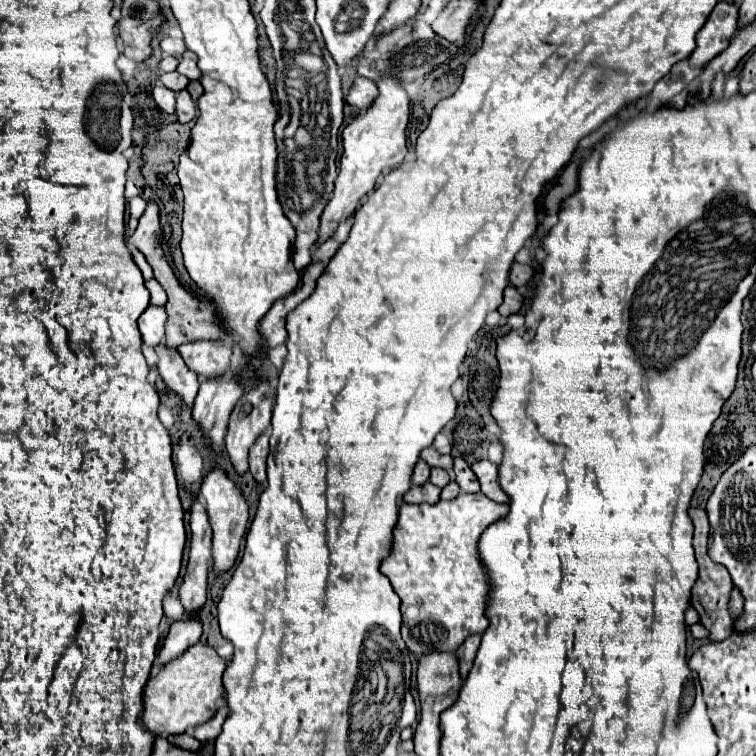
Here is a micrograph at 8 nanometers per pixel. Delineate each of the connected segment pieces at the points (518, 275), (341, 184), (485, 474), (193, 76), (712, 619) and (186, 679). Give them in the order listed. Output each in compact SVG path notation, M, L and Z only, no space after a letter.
M512 264L512 270L510 270L510 284L516 286L516 288L522 288L526 286L534 276L534 268L530 264Z
M384 76L378 82L380 94L374 104L358 114L342 132L344 138L344 154L340 158L340 170L336 178L336 188L332 200L326 204L320 218L320 236L314 248L326 242L338 228L340 222L348 220L356 210L358 202L374 188L374 180L382 172L382 168L394 168L406 158L406 124L408 124L408 96L404 88L390 76Z
M482 458L482 460L478 460L476 464L472 464L472 470L474 470L474 474L478 476L480 486L482 486L482 492L484 492L488 498L492 498L494 502L508 502L508 500L510 500L508 494L506 494L506 492L500 488L500 484L498 484L498 464Z
M186 50L186 52L182 54L182 58L180 58L178 72L180 72L180 74L184 74L186 78L190 78L190 80L198 80L198 78L200 78L200 70L198 70L196 62L198 62L196 54L192 54L190 50Z
M690 508L688 514L690 514L692 524L694 524L694 552L696 552L696 562L700 566L698 580L692 588L690 604L696 608L696 612L700 616L700 624L708 630L708 640L710 642L722 642L732 632L732 618L728 614L726 604L728 604L730 590L732 590L734 584L732 584L732 578L730 578L728 570L724 566L720 566L718 562L712 562L712 558L708 556L708 518L706 518L706 510Z
M200 642L188 648L180 658L168 662L144 688L142 720L146 728L154 734L182 734L186 728L196 728L208 722L218 710L218 700L224 698L224 670L226 660L220 658L214 648Z

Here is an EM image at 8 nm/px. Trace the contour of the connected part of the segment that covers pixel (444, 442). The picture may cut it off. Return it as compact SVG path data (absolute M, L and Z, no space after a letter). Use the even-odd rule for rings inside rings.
M439 433L436 435L432 447L436 449L440 454L450 454L452 450L452 443L448 437Z

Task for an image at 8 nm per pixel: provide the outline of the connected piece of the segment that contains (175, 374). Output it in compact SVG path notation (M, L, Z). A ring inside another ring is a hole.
M164 344L156 348L160 362L158 362L158 370L160 376L164 380L164 384L168 386L168 390L172 390L186 408L192 408L192 402L198 394L198 380L196 374L192 370L186 368L184 360L180 358L178 350L168 350Z

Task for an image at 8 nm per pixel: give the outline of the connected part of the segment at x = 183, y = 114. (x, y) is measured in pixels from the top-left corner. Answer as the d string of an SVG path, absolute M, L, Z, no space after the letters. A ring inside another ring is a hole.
M180 90L176 94L176 114L178 114L180 124L186 124L196 116L196 104L192 102L192 98L186 90Z

